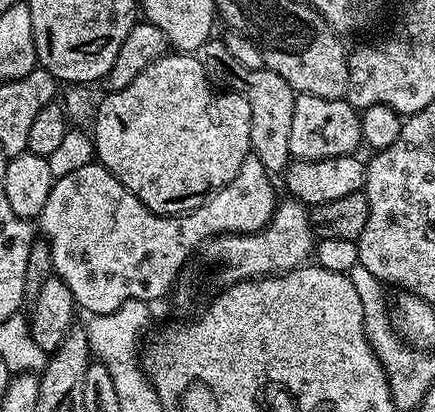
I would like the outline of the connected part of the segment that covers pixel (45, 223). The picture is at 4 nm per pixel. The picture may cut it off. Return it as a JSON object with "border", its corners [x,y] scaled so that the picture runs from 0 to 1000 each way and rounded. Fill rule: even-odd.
{"border":[[[572,369],[566,388],[556,388],[556,408],[547,408],[547,427],[538,427],[520,456],[487,471],[451,510],[407,522],[356,519],[218,388],[122,439],[110,493],[87,532],[87,546],[110,566],[106,585],[120,602],[126,672],[143,677],[152,699],[161,699],[177,745],[186,755],[205,752],[200,760],[211,767],[251,762],[280,748],[290,728],[326,728],[349,738],[384,704],[389,711],[402,697],[414,658],[480,578],[503,578],[508,568],[582,568],[611,553],[639,498],[625,442],[628,425],[602,403],[602,388]]]}

